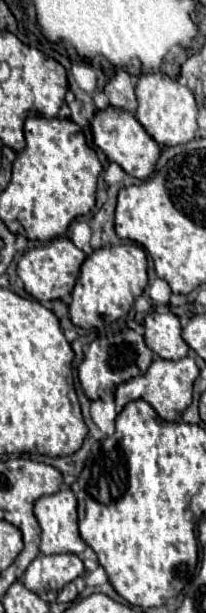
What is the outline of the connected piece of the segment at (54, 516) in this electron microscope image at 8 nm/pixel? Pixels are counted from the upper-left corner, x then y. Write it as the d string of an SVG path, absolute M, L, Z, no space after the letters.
M62 489L54 495L40 497L34 503L34 515L40 523L40 551L44 555L54 553L82 553L86 543L78 531L76 497L70 489Z

